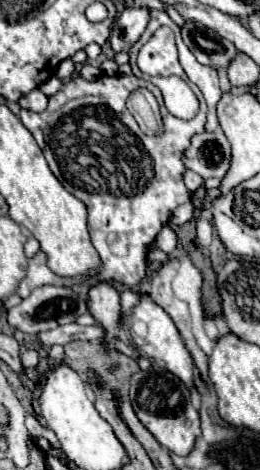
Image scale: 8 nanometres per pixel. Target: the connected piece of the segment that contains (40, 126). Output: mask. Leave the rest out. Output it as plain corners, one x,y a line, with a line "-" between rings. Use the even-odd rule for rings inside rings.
103,74
92,81
76,77
66,83
57,96
49,98
49,106
43,112
21,110
23,124
37,138
37,142
43,144
43,140
47,140
47,148
41,150
57,180
65,188
67,184
83,188
83,192
75,194
83,200
83,204
87,204
91,242
101,258
101,266
93,276
97,282
137,286
145,278
147,250
155,242
155,236
169,222
171,212
179,204
191,200
191,192
183,182
183,172
187,168
181,154
189,146
189,138
205,130
207,104
199,88
189,80
187,84
201,102
199,114
193,120
181,120
169,114
159,88
134,75
-
139,86
147,86
159,100
165,126
163,136
145,136
126,108
129,92
-
125,124
135,136
127,132

